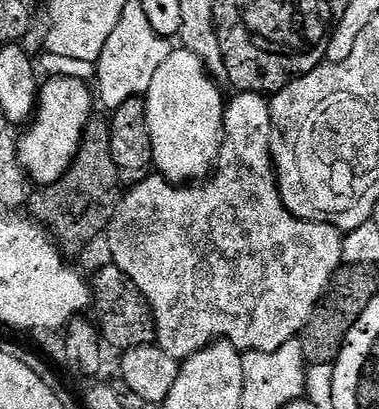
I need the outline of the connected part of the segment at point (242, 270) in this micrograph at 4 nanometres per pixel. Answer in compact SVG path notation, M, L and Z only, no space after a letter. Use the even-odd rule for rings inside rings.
M241 91L234 96L236 99L226 104L225 130L223 144L219 150L219 162L213 168L213 177L208 177L194 185L172 183L158 173L148 174L146 179L134 184L124 194L123 203L117 209L111 226L105 232L105 240L111 246L114 266L119 267L133 281L137 289L155 311L155 337L157 345L169 357L180 361L188 359L193 353L210 347L216 341L226 341L235 346L238 351L275 351L286 342L296 338L307 326L313 309L319 304L319 298L331 284L331 278L344 262L343 240L344 232L328 223L308 223L298 219L285 205L279 192L279 176L275 174L275 162L271 159L271 104L268 96L259 95L255 91Z

